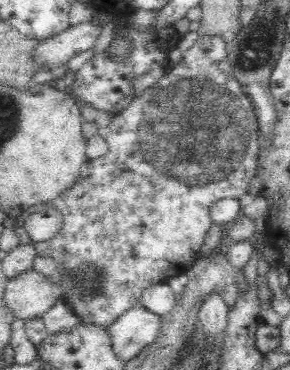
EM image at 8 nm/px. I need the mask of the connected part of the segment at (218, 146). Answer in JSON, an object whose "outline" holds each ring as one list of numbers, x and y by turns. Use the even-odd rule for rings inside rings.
{"outline":[[217,35,199,36,195,44,182,56,181,62,171,65,168,73,154,85,146,88,140,95,135,93,132,95,133,100,129,106,122,107,122,111,113,114,113,119,108,128,100,128,99,136,104,137,108,142,109,151,98,157,88,160,86,165,80,169,79,177,70,190,62,193,57,199,50,202,49,205,36,205,28,208,16,218,16,233,20,238,22,245,31,243,35,247,38,256,52,257,63,265,62,276,59,277,59,283,55,285,57,291,61,295,61,299,66,300,66,304,74,310,74,314,78,315,84,323,98,323,108,327,114,323,126,310,141,303,142,292,151,285,158,282,170,280,174,275,184,274,196,261,201,254,200,247,206,239,208,228,213,222,210,217,210,204,218,199,226,197,239,200,242,195,247,194,248,187,254,177,259,158,259,138,258,123,251,106,249,96,241,89,241,84,234,77,232,66,226,58,224,49,225,40],[46,207,52,207,62,214,62,227,60,231,46,241,33,242,32,238,25,230,25,220,38,211,42,211]]}

